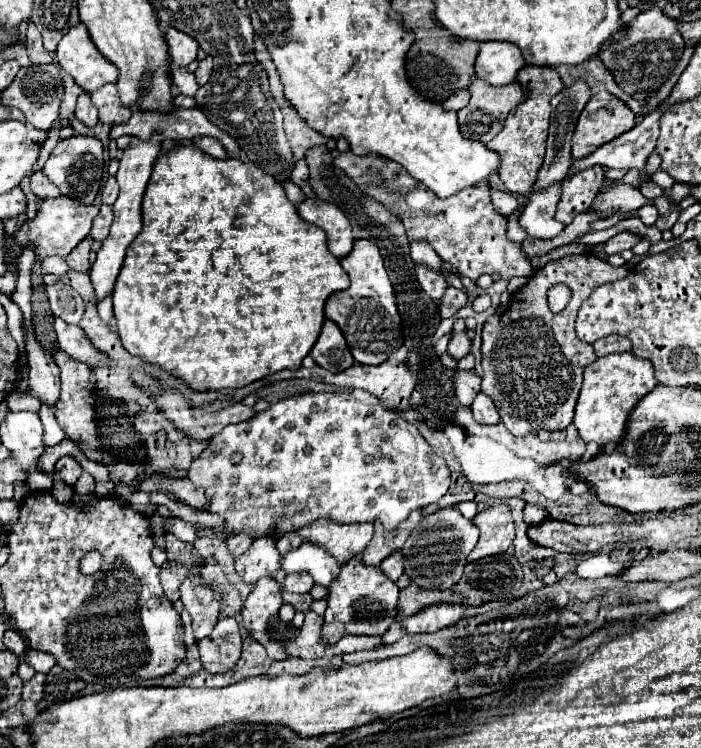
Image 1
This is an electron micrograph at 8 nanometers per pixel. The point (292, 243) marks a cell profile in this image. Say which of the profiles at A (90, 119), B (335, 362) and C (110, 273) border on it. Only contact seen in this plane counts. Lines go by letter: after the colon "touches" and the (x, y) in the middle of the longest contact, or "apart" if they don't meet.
A: apart
B: touches (318, 337)
C: touches (141, 224)

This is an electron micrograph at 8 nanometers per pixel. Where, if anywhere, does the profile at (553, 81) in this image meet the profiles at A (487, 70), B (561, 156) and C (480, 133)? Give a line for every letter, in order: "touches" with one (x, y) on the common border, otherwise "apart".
A: touches (517, 72)
B: touches (546, 137)
C: touches (510, 111)

